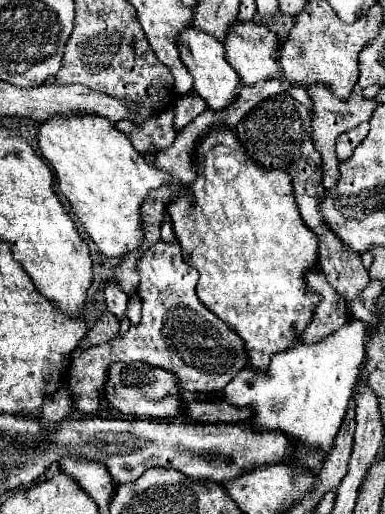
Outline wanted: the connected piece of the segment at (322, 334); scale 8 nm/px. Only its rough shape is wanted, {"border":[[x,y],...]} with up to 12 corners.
{"border":[[317,269],[305,283],[321,295],[299,343],[323,341],[349,321],[347,303]]}

